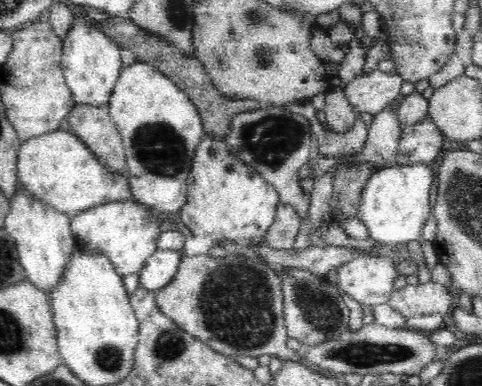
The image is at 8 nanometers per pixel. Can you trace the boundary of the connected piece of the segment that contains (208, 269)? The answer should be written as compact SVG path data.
M226 254L221 258L211 255L183 256L171 283L158 290L156 302L164 316L220 354L231 357L270 355L278 357L281 362L291 361L293 356L297 356L297 352L291 352L286 343L288 333L284 322L281 277L267 263L255 258L236 254Z

